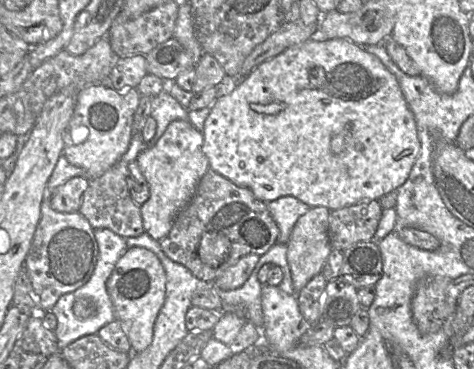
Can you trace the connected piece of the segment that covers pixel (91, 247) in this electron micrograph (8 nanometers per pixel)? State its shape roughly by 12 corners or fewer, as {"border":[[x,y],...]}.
{"border":[[47,196],[24,264],[43,316],[98,253],[80,212]]}

